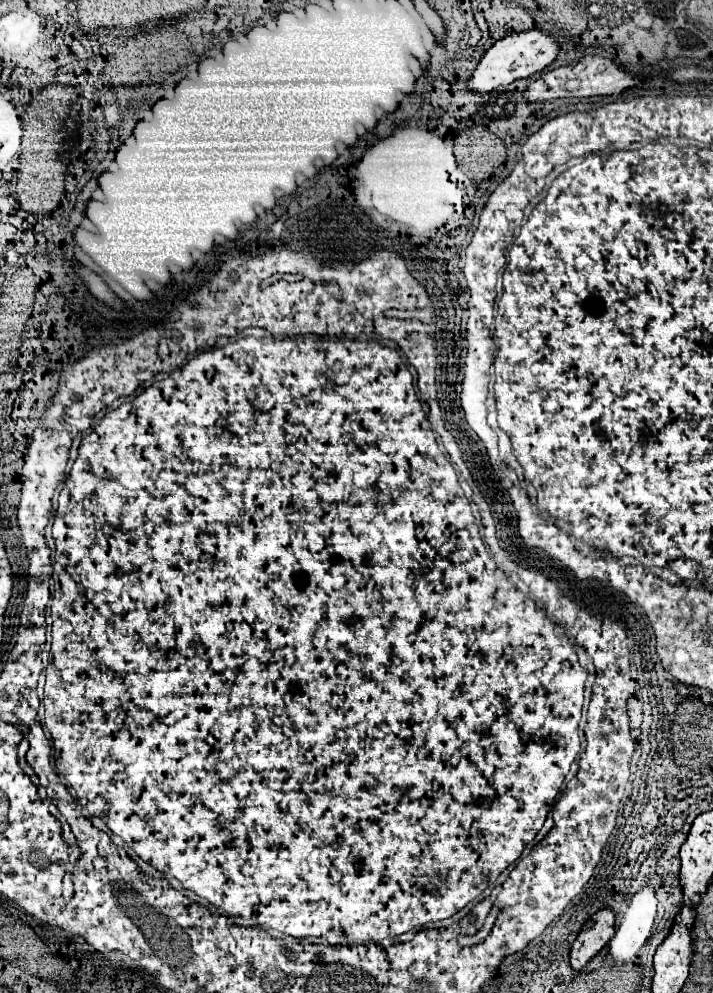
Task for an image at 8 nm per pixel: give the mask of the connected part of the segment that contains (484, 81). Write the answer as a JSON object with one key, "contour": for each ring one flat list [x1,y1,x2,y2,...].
{"contour":[[528,30,528,32,518,32,518,34,508,34,506,38,498,40,478,62,474,68,472,76,466,80,468,90,476,94,486,94,492,92,498,86,512,84,518,78,528,78,536,72,542,72,558,54,558,44,548,36,542,34,540,30]]}

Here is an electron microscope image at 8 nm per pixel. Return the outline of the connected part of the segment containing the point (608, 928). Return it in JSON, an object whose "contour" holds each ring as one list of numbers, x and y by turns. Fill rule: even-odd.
{"contour":[[610,910,596,912,580,930,570,950,572,970,582,970,614,936,614,914]]}

